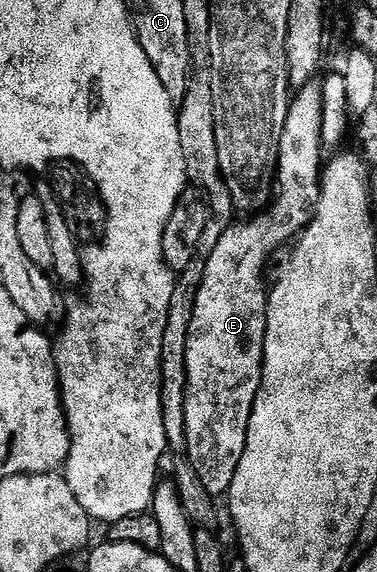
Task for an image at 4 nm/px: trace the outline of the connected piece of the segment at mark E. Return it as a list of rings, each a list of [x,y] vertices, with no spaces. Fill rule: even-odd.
[[[310,82],[298,89],[287,105],[279,143],[279,163],[275,170],[274,196],[269,207],[244,219],[247,220],[244,224],[224,227],[219,233],[217,246],[205,256],[185,354],[185,449],[186,459],[201,478],[208,494],[226,493],[230,489],[245,450],[247,423],[263,377],[269,295],[268,289],[263,289],[263,267],[271,251],[287,239],[290,241],[309,219],[321,176],[319,148],[322,130],[323,89],[318,83]],[[242,272],[243,280],[239,277]]]

